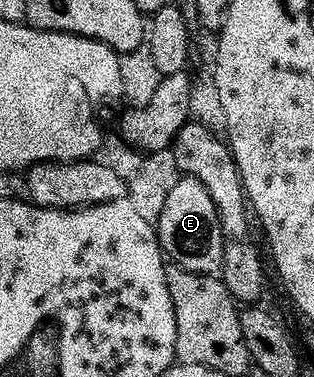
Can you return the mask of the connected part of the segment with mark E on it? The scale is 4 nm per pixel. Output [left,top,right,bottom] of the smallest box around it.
[156,176,226,275]

